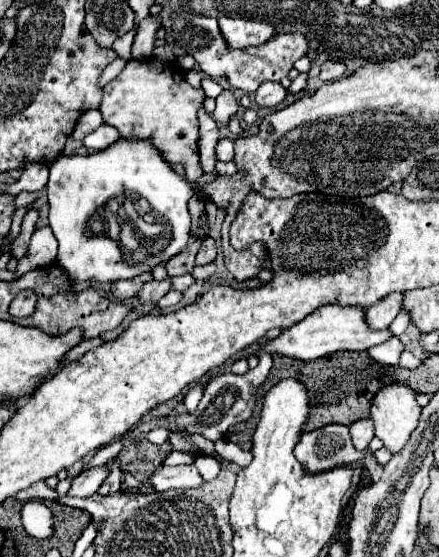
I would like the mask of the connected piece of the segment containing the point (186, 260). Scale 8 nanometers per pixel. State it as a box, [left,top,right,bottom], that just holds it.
[166,220,208,276]

